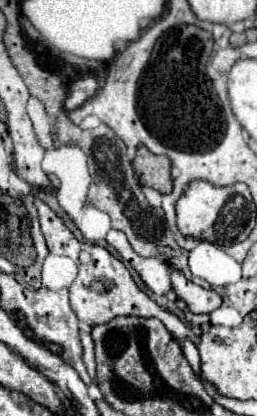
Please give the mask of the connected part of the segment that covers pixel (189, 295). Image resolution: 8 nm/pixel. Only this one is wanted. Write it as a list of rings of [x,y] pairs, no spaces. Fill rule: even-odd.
[[[174,270],[172,272],[172,290],[180,300],[186,302],[188,310],[192,314],[210,314],[222,304],[222,298],[214,290],[206,290],[188,278],[184,278],[182,272]]]

